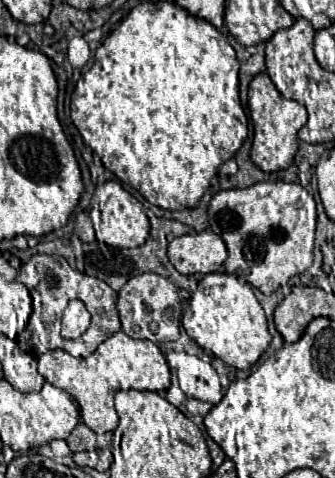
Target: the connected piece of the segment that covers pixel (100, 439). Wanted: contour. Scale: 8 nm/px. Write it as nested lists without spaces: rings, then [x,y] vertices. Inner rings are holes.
[[[78,424],[72,434],[66,438],[72,452],[84,452],[84,450],[100,450],[109,448],[111,443],[106,438],[106,433],[99,434],[92,432],[86,424]]]

